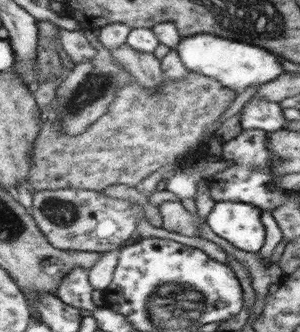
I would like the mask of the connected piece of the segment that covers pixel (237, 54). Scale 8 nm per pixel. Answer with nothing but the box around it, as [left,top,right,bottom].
[175,34,283,92]

